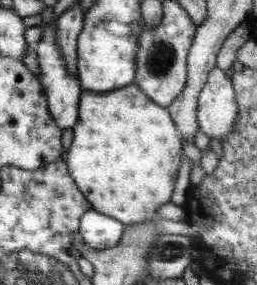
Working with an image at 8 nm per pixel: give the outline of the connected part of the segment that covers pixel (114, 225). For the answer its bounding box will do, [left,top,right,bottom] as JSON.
[80,210,125,251]

